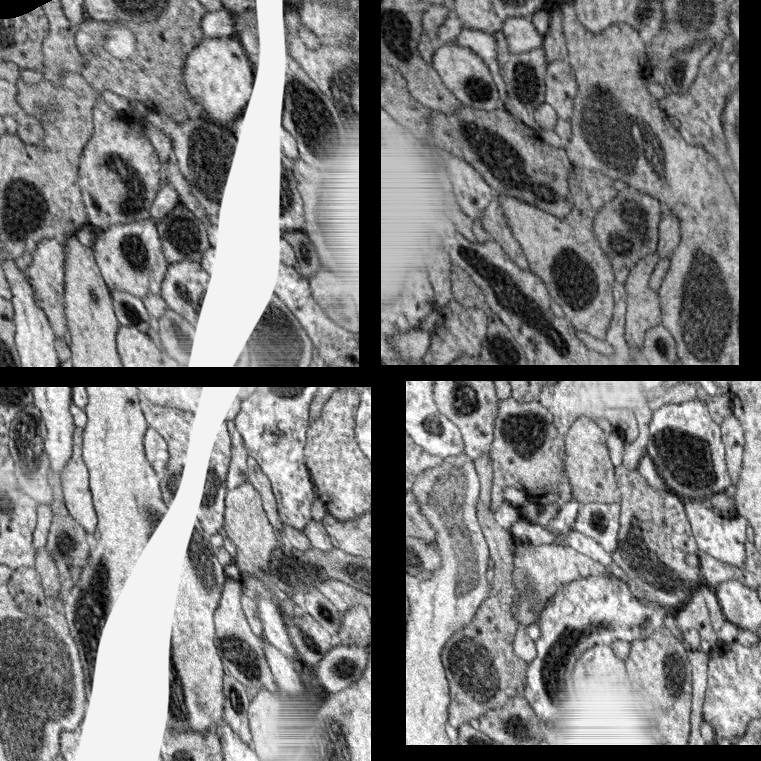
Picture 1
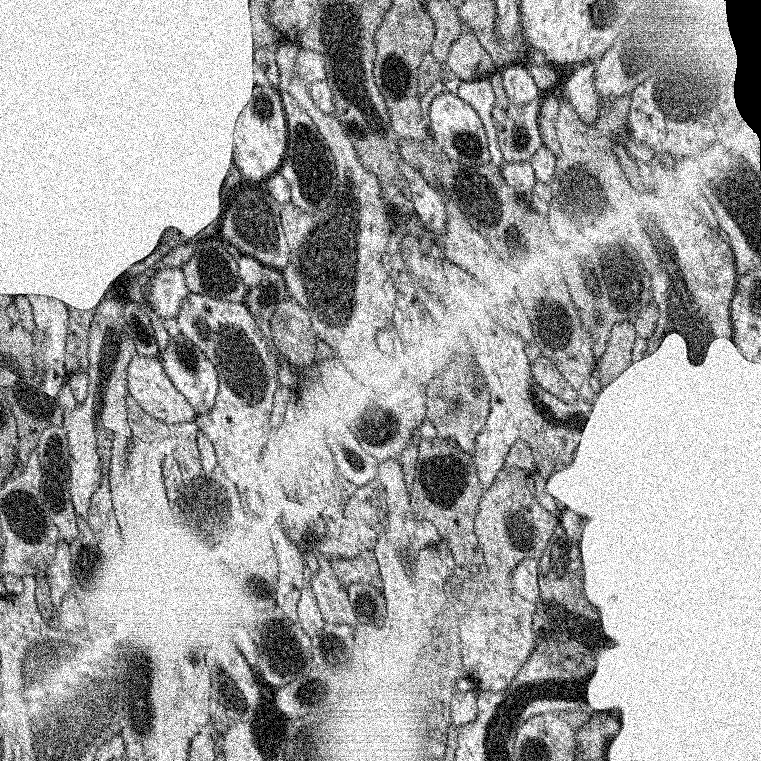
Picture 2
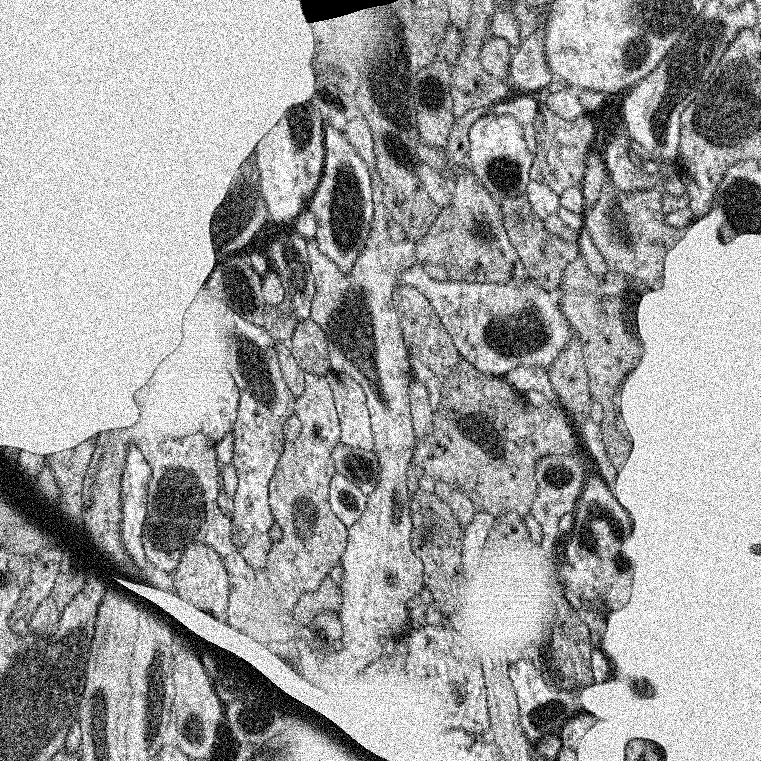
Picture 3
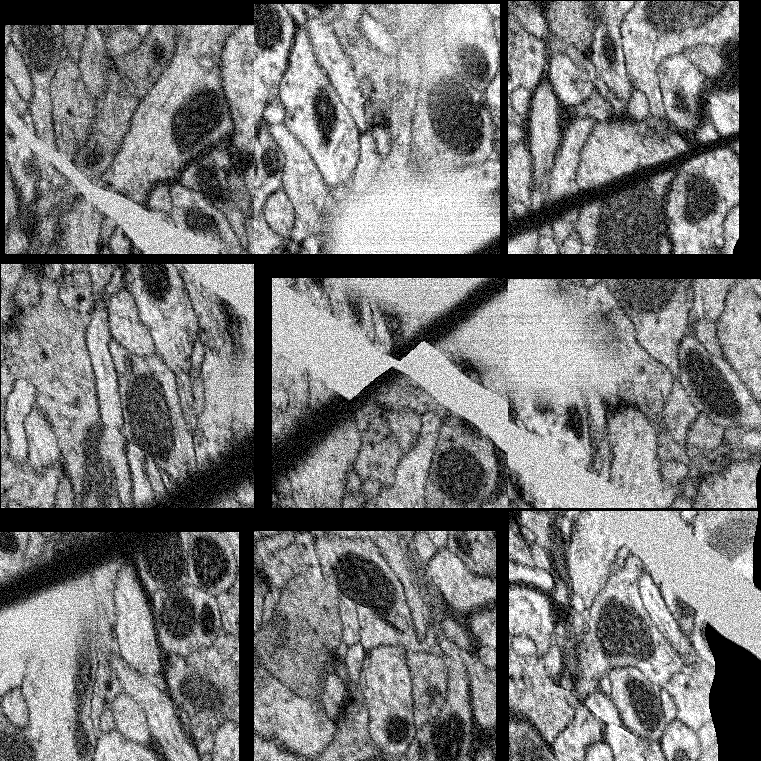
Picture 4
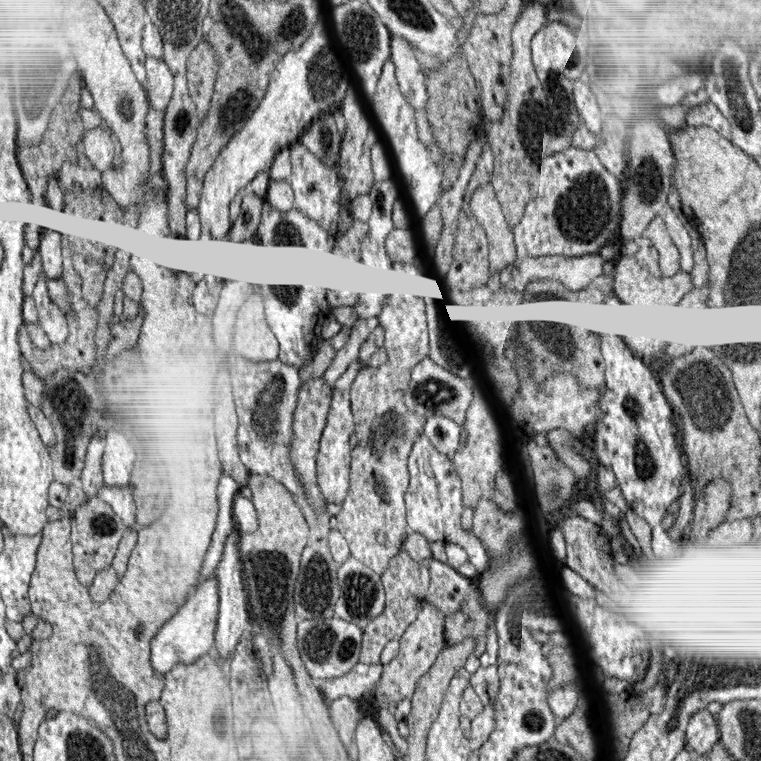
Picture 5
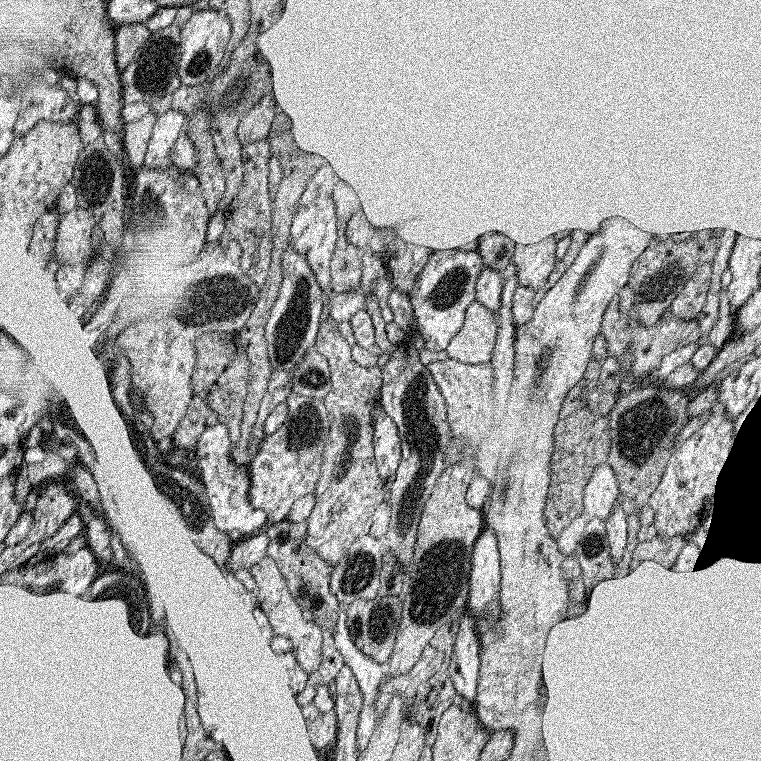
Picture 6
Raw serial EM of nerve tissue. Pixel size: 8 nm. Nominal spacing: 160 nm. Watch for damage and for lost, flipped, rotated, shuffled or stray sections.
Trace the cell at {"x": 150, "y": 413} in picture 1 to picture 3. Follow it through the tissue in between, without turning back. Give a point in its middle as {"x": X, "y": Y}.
{"x": 183, "y": 501}

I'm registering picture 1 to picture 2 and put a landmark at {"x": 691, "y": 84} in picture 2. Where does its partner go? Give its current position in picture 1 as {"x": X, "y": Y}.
{"x": 689, "y": 10}

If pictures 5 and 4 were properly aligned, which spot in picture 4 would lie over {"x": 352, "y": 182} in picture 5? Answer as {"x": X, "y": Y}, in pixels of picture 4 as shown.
{"x": 228, "y": 201}

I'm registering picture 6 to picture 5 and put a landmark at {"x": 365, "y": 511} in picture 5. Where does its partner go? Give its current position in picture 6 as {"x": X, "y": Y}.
{"x": 352, "y": 486}

